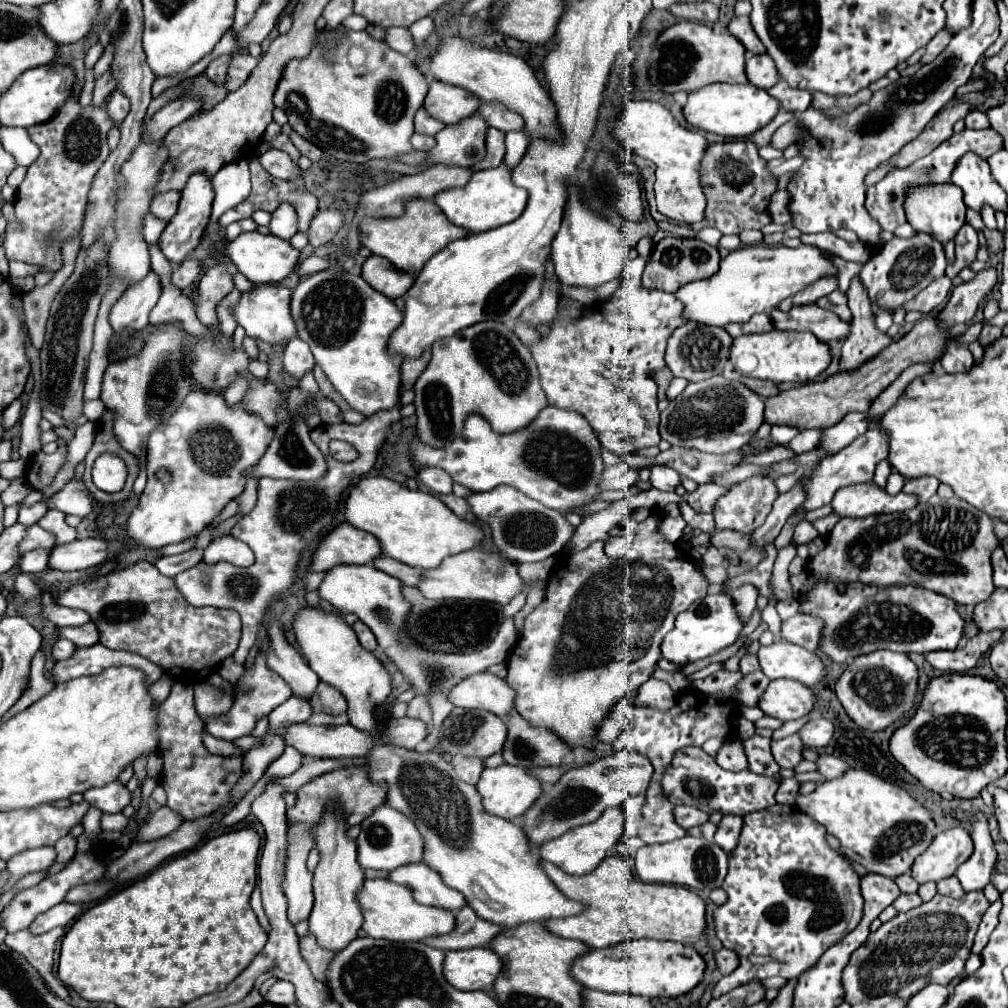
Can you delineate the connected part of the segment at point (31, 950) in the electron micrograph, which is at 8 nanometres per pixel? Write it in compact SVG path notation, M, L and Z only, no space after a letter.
M57 927L49 933L43 935L33 935L27 929L11 933L5 937L5 945L9 945L11 949L15 949L17 953L25 955L25 959L41 973L41 977L45 979L45 983L51 987L51 991L55 991L59 997L63 997L65 1001L69 1001L69 993L67 987L55 979L53 975L53 963L55 963L55 943L57 939L63 935L63 929Z

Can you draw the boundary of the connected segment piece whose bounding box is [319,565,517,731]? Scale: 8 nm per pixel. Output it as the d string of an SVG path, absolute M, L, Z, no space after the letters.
M337 565L335 569L329 569L327 577L323 579L319 587L321 599L329 601L335 609L355 613L375 635L377 643L385 649L387 657L397 665L397 669L403 673L405 681L413 687L417 695L427 697L427 703L433 711L433 721L437 725L437 731L445 717L451 713L453 703L449 703L449 693L453 685L463 681L469 675L487 671L487 667L495 663L507 661L515 641L515 625L513 619L505 619L499 627L497 637L481 651L473 653L429 653L429 649L417 645L417 641L411 639L409 631L405 629L405 617L409 617L409 601L405 601L401 593L401 581L395 577L389 577L387 573L375 569L373 565Z

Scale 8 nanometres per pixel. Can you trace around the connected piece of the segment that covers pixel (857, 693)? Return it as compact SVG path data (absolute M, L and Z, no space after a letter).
M875 651L853 659L853 663L849 663L845 673L839 677L835 689L847 715L861 729L885 731L915 709L915 701L919 695L919 671L907 655L893 651Z

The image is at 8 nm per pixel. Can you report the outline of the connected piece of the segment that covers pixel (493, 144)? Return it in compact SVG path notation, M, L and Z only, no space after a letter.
M489 127L487 129L487 137L485 137L485 145L487 145L485 159L475 163L471 167L471 171L491 169L491 167L499 167L503 163L503 157L505 157L505 133L501 133L499 129Z

